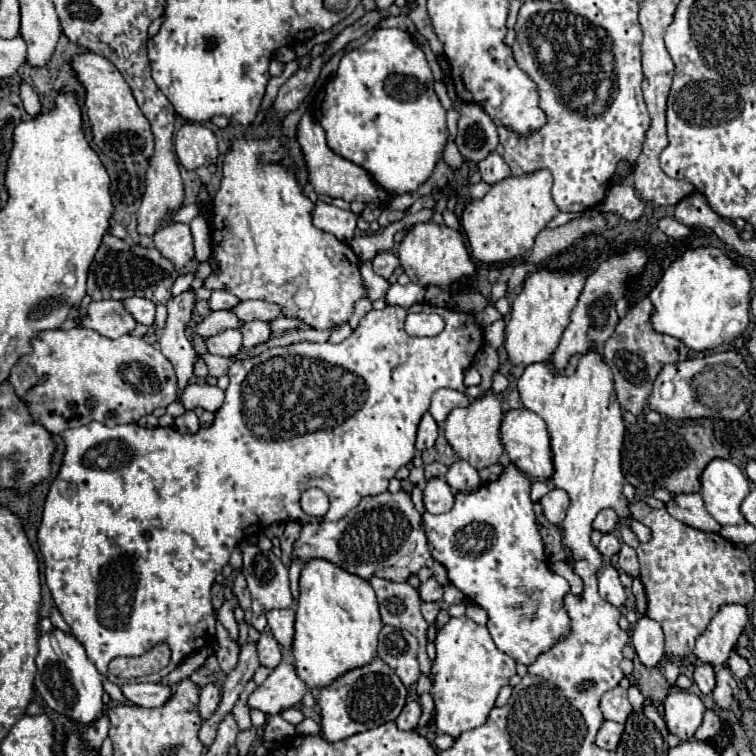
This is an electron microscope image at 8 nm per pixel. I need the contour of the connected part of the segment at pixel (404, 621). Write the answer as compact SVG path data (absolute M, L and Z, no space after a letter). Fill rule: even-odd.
M373 576L369 582L377 594L383 624L409 630L419 640L419 666L423 674L429 674L431 662L425 654L425 632L429 624L421 616L421 610L419 610L421 598L417 590L407 582L399 584L377 576Z

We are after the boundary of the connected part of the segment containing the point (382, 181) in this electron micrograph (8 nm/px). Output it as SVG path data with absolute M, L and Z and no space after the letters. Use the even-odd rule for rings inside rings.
M383 28L373 32L367 42L349 50L341 58L335 78L325 86L315 118L327 134L329 148L337 156L361 166L389 196L403 196L425 184L441 160L449 136L445 108L433 90L433 74L425 52L407 32L399 28Z

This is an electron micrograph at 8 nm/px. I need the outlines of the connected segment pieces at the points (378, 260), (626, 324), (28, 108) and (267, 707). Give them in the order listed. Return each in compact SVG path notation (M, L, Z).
M379 252L373 258L373 270L375 270L375 274L379 274L383 278L389 278L397 266L399 266L399 258L393 252Z
M649 298L631 306L627 316L619 320L615 332L611 334L609 342L605 342L605 346L601 350L605 362L613 370L615 392L617 392L617 398L621 402L621 408L635 414L635 416L641 414L643 408L647 406L647 400L649 400L651 390L653 390L653 382L655 382L657 374L661 372L661 368L669 362L677 362L681 358L687 358L691 352L681 340L653 330L653 326L651 326L651 314L653 312L655 312L655 308L653 308Z
M21 82L19 92L21 92L21 100L23 100L23 108L25 108L25 112L27 112L29 116L39 114L39 112L41 112L41 102L39 102L37 92L31 88L31 84Z
M281 662L269 678L247 698L247 706L265 714L279 714L303 700L307 686L289 662Z

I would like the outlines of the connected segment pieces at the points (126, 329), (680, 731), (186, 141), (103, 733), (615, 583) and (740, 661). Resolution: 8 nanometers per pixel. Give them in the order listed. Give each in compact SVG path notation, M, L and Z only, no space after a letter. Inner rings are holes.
M101 300L101 302L89 304L83 326L91 328L91 330L95 330L107 338L119 338L123 334L131 334L135 330L137 322L125 310L123 302Z
M687 690L669 692L665 702L665 722L669 732L679 736L681 740L691 740L693 732L703 720L703 712L707 710L703 700Z
M187 122L179 128L175 136L175 152L179 162L187 170L195 170L199 166L209 166L217 162L217 138L205 124Z
M103 714L101 718L97 718L97 720L89 726L89 730L85 732L85 740L87 740L91 746L99 748L101 742L107 738L107 734L109 734L109 718L107 718L107 714Z
M607 566L601 574L599 574L599 594L601 598L605 598L609 604L621 608L627 600L625 596L625 588L619 582L619 574L613 566Z
M733 648L731 654L729 654L729 660L727 660L727 666L729 670L737 676L737 678L745 678L749 674L749 662L737 654L737 650Z

